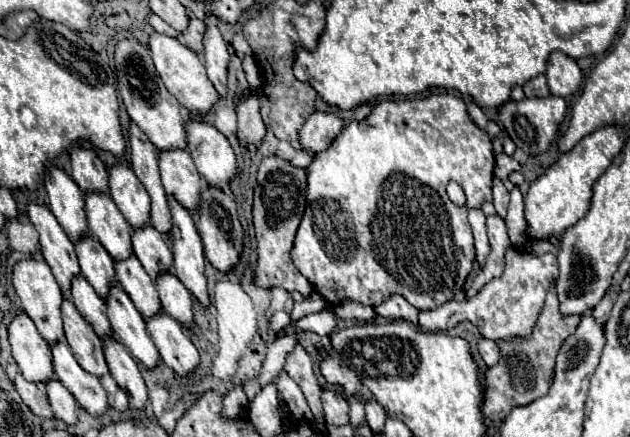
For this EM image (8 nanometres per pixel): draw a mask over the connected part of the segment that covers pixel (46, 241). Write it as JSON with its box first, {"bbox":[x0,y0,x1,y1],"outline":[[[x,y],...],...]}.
{"bbox":[28,203,80,293],"outline":[[[30,203],[28,205],[28,217],[36,231],[40,233],[40,245],[42,245],[42,255],[48,267],[52,269],[52,275],[56,277],[62,293],[70,293],[72,279],[80,273],[78,257],[74,251],[72,241],[52,215],[48,207]]]}

